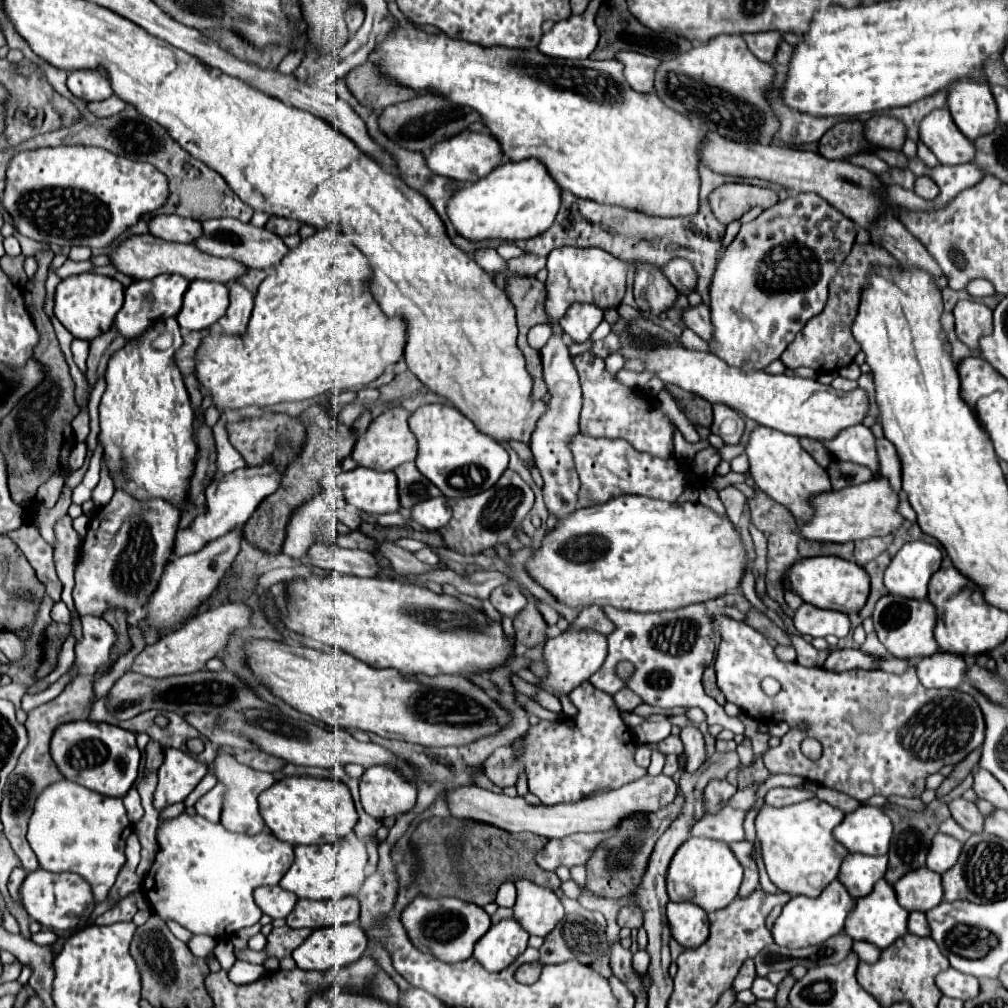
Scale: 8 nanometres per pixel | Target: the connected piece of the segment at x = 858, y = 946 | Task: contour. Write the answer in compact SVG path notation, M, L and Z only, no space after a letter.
M854 943L854 953L858 955L858 959L860 961L864 961L864 963L874 963L874 961L878 961L878 957L880 957L880 949L878 947L874 947L874 945L870 945L870 943Z

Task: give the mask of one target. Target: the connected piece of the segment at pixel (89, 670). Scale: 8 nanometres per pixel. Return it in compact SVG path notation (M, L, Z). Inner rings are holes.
M80 617L84 639L76 647L78 675L96 675L98 667L110 663L112 645L116 643L114 629L98 617ZM94 619L98 623L94 623Z

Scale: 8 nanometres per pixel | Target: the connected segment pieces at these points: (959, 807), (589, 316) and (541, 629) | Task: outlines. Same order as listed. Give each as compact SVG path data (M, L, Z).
M954 799L950 803L950 813L956 819L960 827L964 827L970 833L982 833L984 831L984 815L978 811L978 807L966 799Z
M574 303L574 307L570 307L570 311L566 311L566 315L560 319L560 325L570 339L574 339L576 343L584 343L590 339L592 331L600 325L602 319L604 313L600 307L588 303Z
M532 601L514 619L514 631L516 631L516 641L528 649L546 639L546 623Z

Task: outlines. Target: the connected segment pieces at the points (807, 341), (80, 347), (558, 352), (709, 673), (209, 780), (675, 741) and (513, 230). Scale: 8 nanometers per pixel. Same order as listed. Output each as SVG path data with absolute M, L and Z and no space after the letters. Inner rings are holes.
M856 243L852 247L850 255L846 257L846 261L842 263L842 267L838 269L838 275L830 283L830 295L828 295L828 303L826 303L824 311L820 315L816 315L814 319L810 319L806 323L806 327L796 335L796 339L782 353L780 359L784 361L784 365L788 369L810 367L810 369L822 373L822 371L838 371L854 361L856 353L860 351L860 345L854 339L850 329L852 329L852 323L858 313L860 295L862 295L864 287L868 287L868 275L874 265L898 267L898 261L880 245Z
M74 339L72 341L72 353L74 353L74 361L80 367L80 371L86 371L86 355L88 355L88 341L82 339Z
M554 333L548 343L540 349L542 361L544 361L544 379L548 385L548 393L552 399L548 401L548 413L538 421L538 427L532 435L532 455L536 459L536 467L542 473L544 479L544 503L550 515L556 519L568 517L578 507L578 491L580 491L580 479L574 467L574 457L570 451L570 439L574 439L580 433L580 409L582 409L582 391L578 373L572 365L572 355L568 351L568 345L564 343L562 333Z
M712 665L706 667L706 671L704 671L704 689L706 689L706 693L708 693L710 697L714 697L720 705L726 703L722 691L720 691L718 685L716 685L716 675L714 675L714 667L712 667Z
M206 773L206 775L204 775L204 779L202 779L202 781L200 781L200 783L194 787L194 791L192 791L192 793L190 793L190 795L184 799L186 809L190 811L190 809L194 807L194 803L196 803L196 801L198 801L202 795L206 795L206 793L208 793L208 791L210 791L214 785L216 785L214 775L212 775L212 773Z
M670 735L664 741L660 741L658 747L662 753L674 753L674 755L680 755L684 751L684 745L682 745L680 737L676 737L676 735Z
M534 157L518 163L508 161L480 181L456 191L448 201L448 217L456 231L470 241L530 239L544 233L554 223L562 201L560 193L562 189L542 161Z

